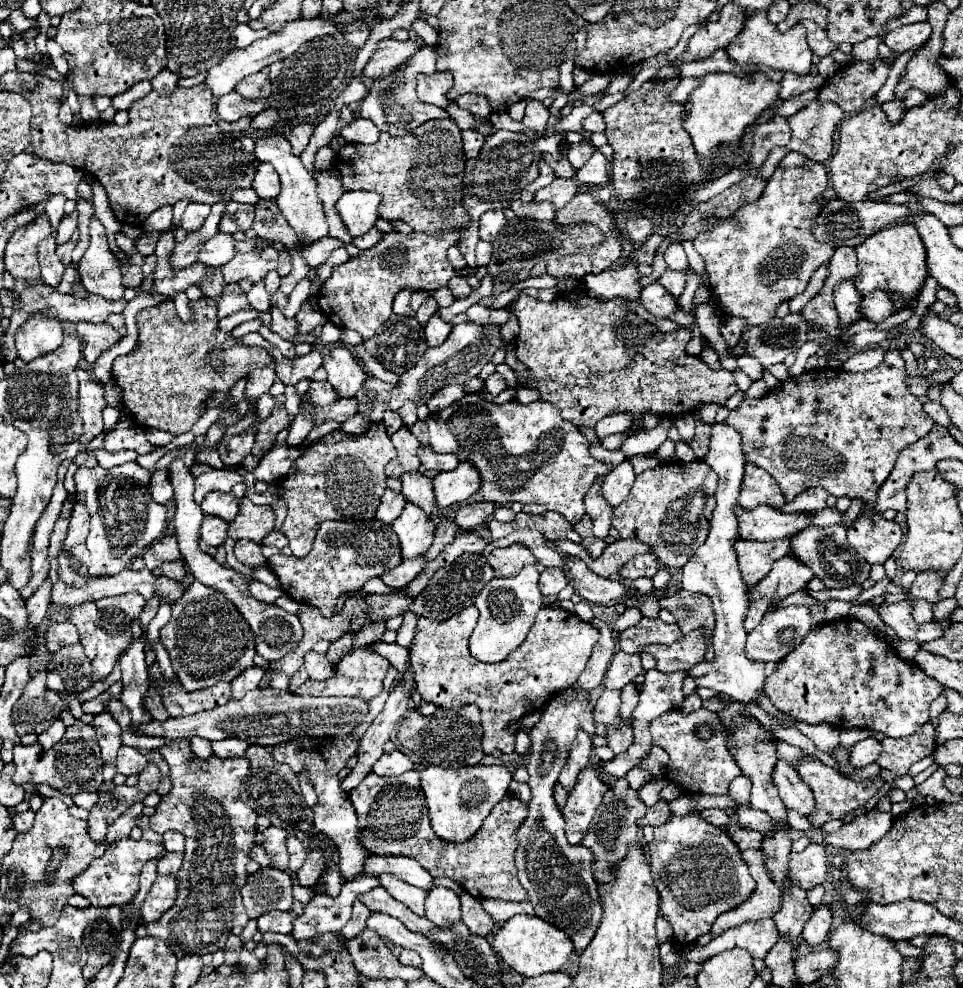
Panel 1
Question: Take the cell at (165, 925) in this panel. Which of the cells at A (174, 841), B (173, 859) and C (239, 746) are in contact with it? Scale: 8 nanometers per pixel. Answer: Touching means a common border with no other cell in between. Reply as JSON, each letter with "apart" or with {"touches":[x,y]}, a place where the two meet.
{"A":{"touches":[181,835]},"B":{"touches":[181,864]},"C":{"touches":[228,757]}}

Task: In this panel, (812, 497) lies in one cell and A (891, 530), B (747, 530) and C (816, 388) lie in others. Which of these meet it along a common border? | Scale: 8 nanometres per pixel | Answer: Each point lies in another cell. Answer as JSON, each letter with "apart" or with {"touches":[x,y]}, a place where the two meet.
{"A":"apart","B":{"touches":[800,514]},"C":{"touches":[807,489]}}

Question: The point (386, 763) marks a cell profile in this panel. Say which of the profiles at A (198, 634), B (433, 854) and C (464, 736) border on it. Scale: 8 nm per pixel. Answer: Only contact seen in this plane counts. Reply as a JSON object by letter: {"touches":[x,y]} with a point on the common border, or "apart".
{"A":"apart","B":{"touches":[390,776]},"C":{"touches":[407,755]}}

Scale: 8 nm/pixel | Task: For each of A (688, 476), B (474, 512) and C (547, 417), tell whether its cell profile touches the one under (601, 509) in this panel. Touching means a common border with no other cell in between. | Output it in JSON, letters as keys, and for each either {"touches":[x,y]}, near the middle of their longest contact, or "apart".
{"A":{"touches":[611,518]},"B":"apart","C":{"touches":[587,493]}}

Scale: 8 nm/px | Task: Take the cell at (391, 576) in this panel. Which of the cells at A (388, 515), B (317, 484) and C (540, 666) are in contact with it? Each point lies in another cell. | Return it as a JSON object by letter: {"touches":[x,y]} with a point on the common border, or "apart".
{"A":"apart","B":"apart","C":"apart"}

